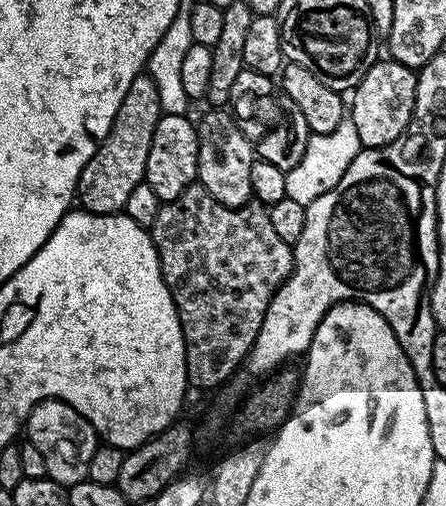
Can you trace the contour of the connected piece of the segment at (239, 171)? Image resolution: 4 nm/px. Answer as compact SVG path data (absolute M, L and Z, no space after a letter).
M209 108L202 116L201 122L196 123L199 136L199 168L197 169L197 182L219 204L227 204L231 208L250 205L253 198L251 188L251 164L255 160L254 139L243 136L239 132L239 124L235 124L233 115L225 108Z

